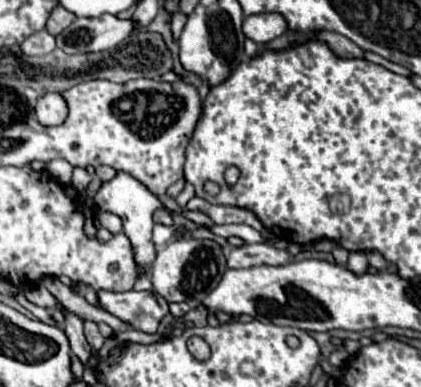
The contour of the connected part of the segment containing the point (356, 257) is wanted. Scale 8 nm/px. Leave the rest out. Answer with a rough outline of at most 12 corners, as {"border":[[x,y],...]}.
{"border":[[351,252],[347,266],[353,274],[365,274],[369,262],[363,252]]}

